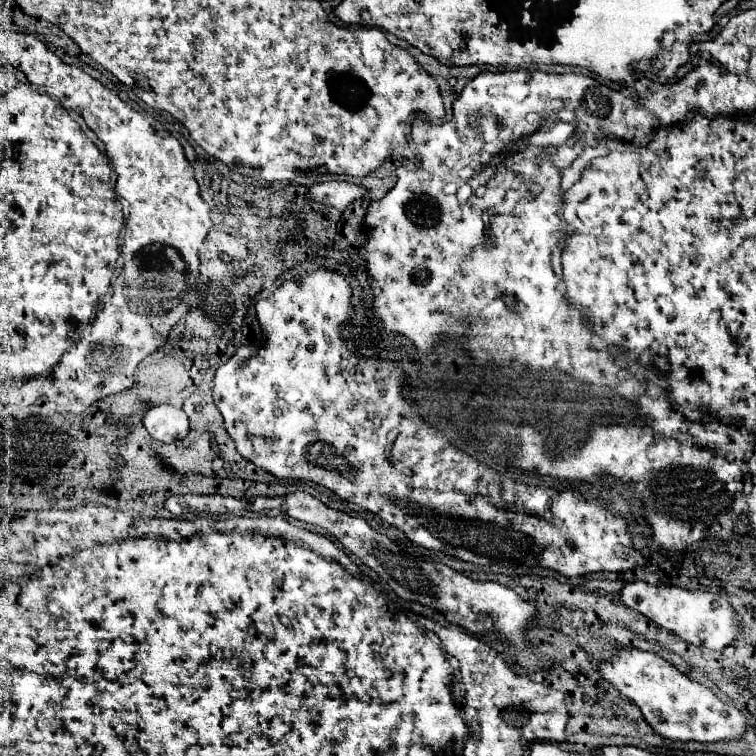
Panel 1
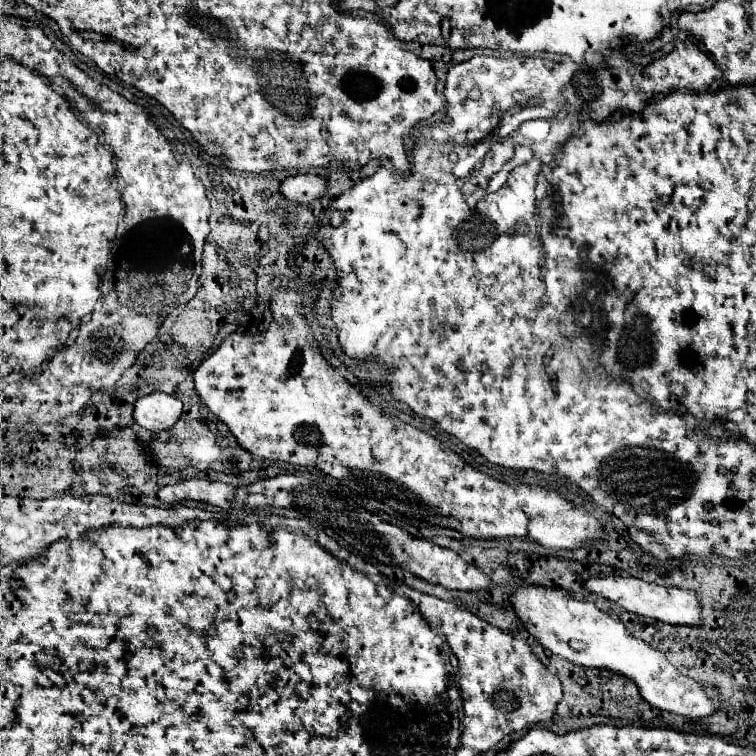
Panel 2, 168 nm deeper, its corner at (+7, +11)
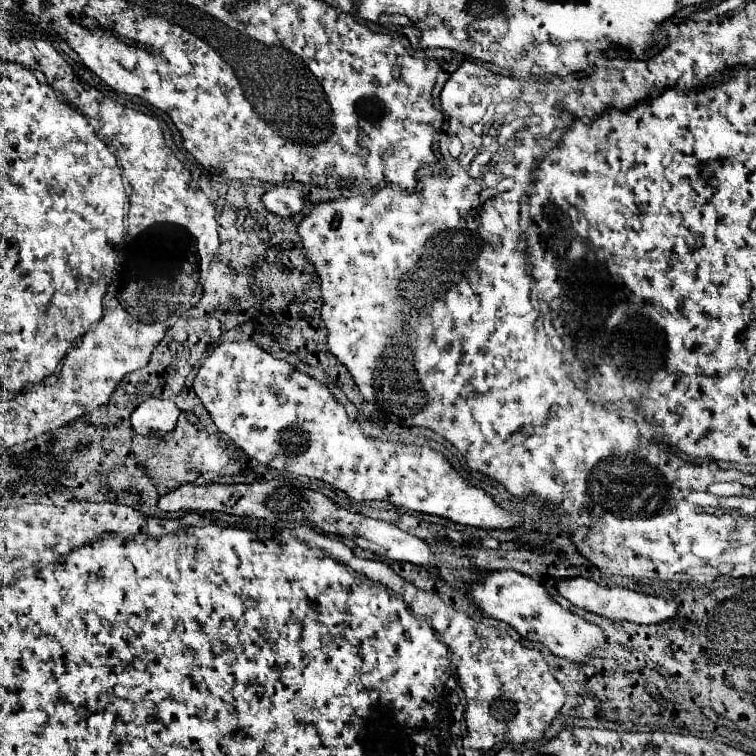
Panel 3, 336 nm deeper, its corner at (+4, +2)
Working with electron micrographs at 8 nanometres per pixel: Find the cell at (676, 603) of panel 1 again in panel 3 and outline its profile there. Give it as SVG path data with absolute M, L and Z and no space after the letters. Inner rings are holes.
M585 577L561 579L561 581L557 581L557 591L561 597L571 601L575 607L581 607L581 609L591 611L601 617L607 617L611 621L629 621L629 623L639 623L639 625L651 625L651 623L667 621L677 615L677 603L671 603L661 597L643 595L643 593L637 593L637 591L631 591L625 587L605 587L605 585L599 585Z

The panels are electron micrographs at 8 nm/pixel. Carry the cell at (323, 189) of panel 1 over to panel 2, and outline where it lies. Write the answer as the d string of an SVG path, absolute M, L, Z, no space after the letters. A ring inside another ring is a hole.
M296 174L296 176L286 178L282 182L280 190L292 202L310 204L310 202L316 202L326 196L328 180L318 174Z

